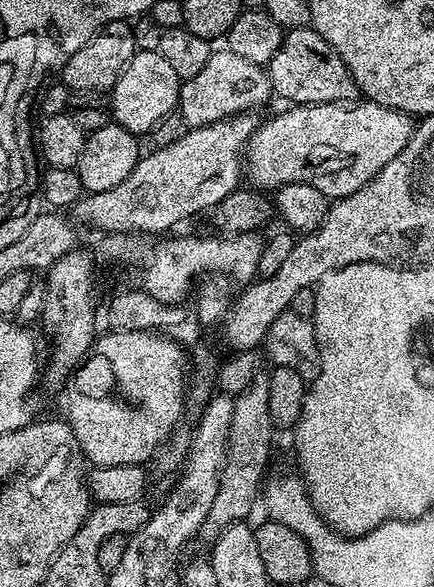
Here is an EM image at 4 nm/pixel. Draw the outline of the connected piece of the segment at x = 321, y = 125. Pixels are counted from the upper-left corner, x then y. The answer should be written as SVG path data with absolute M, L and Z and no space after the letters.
M344 102L342 104L296 104L287 106L284 112L272 120L258 125L245 153L245 176L256 189L274 190L286 184L304 184L321 190L328 198L342 198L361 190L376 174L409 142L415 132L416 121L410 112L386 108L370 102Z

